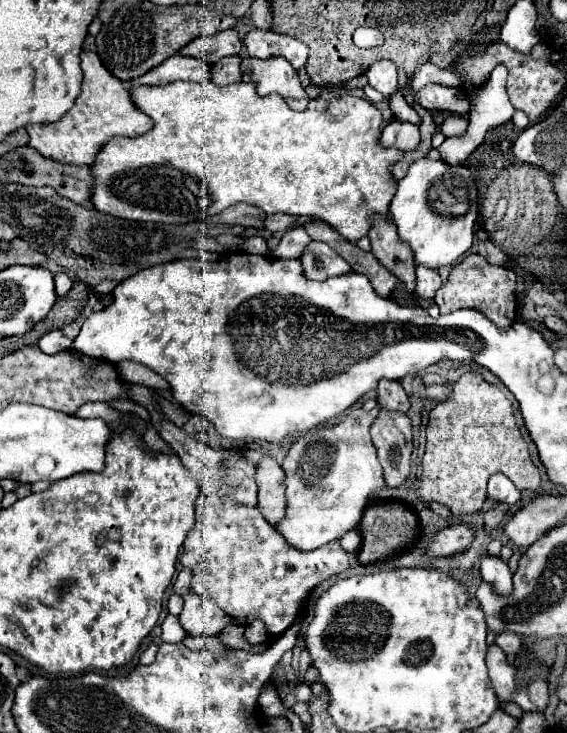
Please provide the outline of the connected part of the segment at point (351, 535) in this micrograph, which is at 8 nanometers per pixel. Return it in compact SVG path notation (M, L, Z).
M352 529L352 531L348 531L346 535L340 537L340 545L342 545L342 549L346 549L348 553L356 553L356 549L360 547L360 543L362 543L362 537L360 537L358 529Z

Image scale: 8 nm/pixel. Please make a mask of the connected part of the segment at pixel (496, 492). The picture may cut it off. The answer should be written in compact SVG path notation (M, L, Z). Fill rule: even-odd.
M496 473L488 479L488 499L506 505L516 505L520 499L520 491L512 485L512 481L506 475Z

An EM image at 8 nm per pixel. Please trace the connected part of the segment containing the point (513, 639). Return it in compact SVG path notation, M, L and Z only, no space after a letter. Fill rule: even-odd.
M500 633L496 637L496 645L502 647L502 651L508 655L520 655L520 651L522 651L520 637L516 633Z

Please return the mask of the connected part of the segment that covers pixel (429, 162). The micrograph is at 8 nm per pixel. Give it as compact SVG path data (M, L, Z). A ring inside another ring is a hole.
M420 159L416 163L412 163L406 177L398 181L396 195L390 203L390 215L392 215L394 225L398 227L400 239L412 247L412 251L416 255L416 263L432 267L432 269L440 269L440 265L456 263L458 257L462 257L472 247L474 223L478 219L478 191L476 191L472 171L464 165L448 165L442 159L436 159L436 161L434 159ZM432 189L448 189L448 199L446 199L448 209L436 209L440 205L438 203L440 199L438 199L438 195L434 197Z

